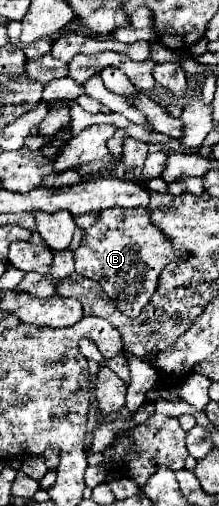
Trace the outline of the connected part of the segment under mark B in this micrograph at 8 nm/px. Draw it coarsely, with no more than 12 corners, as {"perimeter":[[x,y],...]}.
{"perimeter":[[109,208],[75,272],[129,318],[177,262],[145,208]]}

